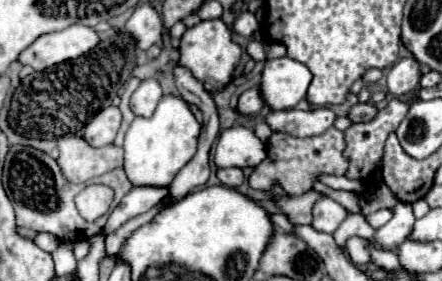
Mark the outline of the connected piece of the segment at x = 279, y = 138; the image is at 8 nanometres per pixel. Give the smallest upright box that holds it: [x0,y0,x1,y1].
[247,127,349,197]

